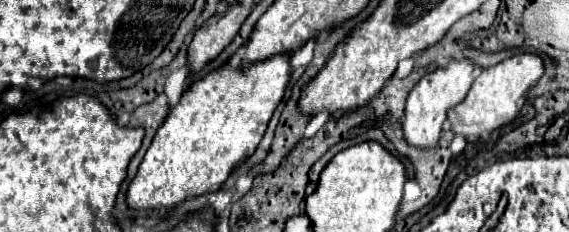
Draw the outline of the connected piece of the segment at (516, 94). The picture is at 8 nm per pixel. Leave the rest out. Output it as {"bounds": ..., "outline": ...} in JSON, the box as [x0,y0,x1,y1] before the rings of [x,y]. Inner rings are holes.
{"bounds":[448,53,544,139],"outline":[[[518,53],[508,57],[492,67],[480,71],[474,79],[466,99],[448,111],[448,121],[454,133],[460,133],[468,139],[476,139],[482,133],[492,133],[494,129],[510,123],[524,101],[524,93],[544,75],[544,61],[536,53]]]}

